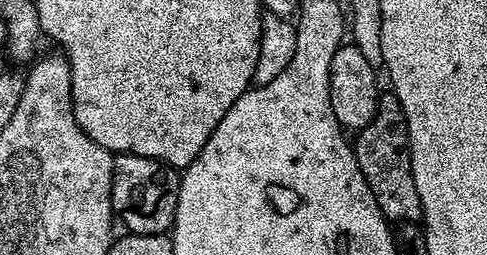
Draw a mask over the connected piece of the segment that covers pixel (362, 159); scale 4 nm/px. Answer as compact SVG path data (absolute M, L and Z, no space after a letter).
M394 93L380 94L379 110L376 111L373 121L369 121L369 125L365 125L354 136L353 146L357 165L365 181L369 181L369 189L373 189L373 197L377 197L379 207L388 220L422 220L423 206L417 193L417 185L413 181L411 149L407 146L407 122L403 116L403 106Z

